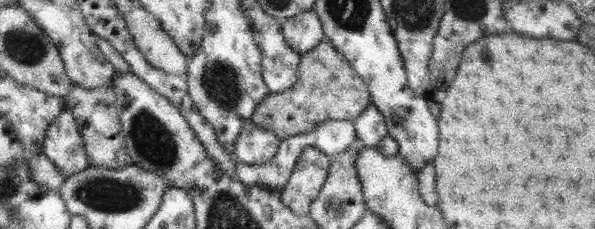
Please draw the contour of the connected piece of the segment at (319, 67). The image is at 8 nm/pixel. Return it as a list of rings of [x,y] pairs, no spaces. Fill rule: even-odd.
[[[328,35],[317,48],[303,54],[299,76],[291,89],[283,93],[270,93],[252,117],[257,125],[273,130],[282,140],[312,132],[325,120],[354,122],[373,104],[367,82],[353,69],[352,62],[333,46]]]

